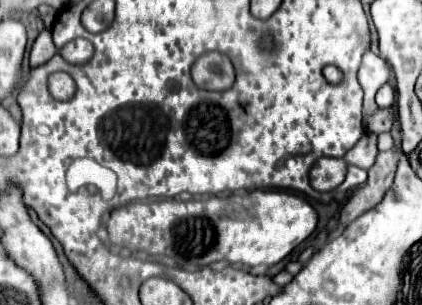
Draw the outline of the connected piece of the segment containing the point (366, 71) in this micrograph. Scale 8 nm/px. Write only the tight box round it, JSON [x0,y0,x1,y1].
[359,51,389,115]

